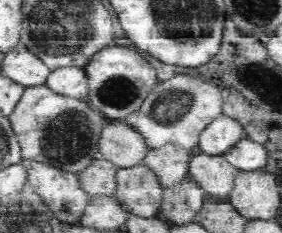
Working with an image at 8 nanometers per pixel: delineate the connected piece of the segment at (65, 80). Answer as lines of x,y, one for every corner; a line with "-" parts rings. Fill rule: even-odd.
59,66
52,69
47,79
47,86
60,94
72,98
85,99
87,96
87,75
80,66

